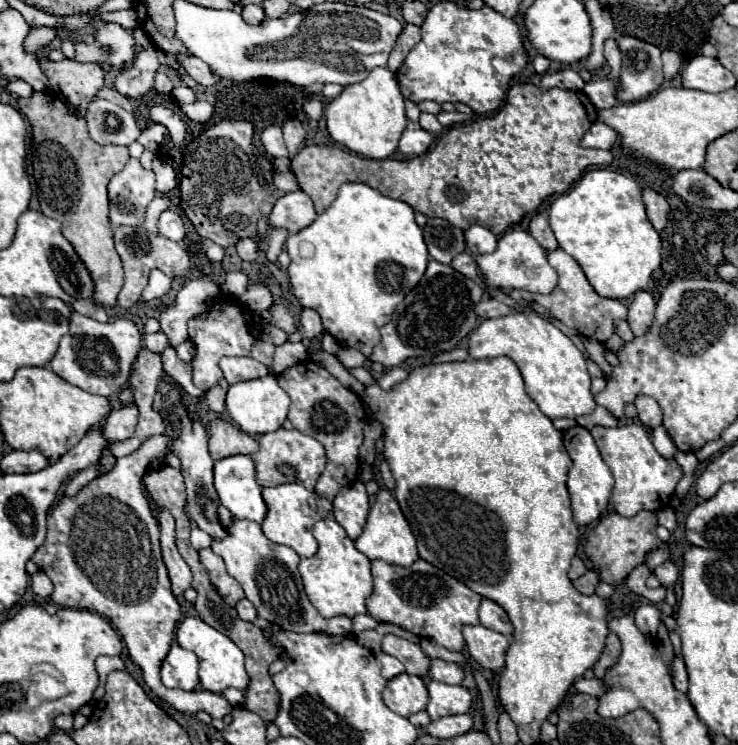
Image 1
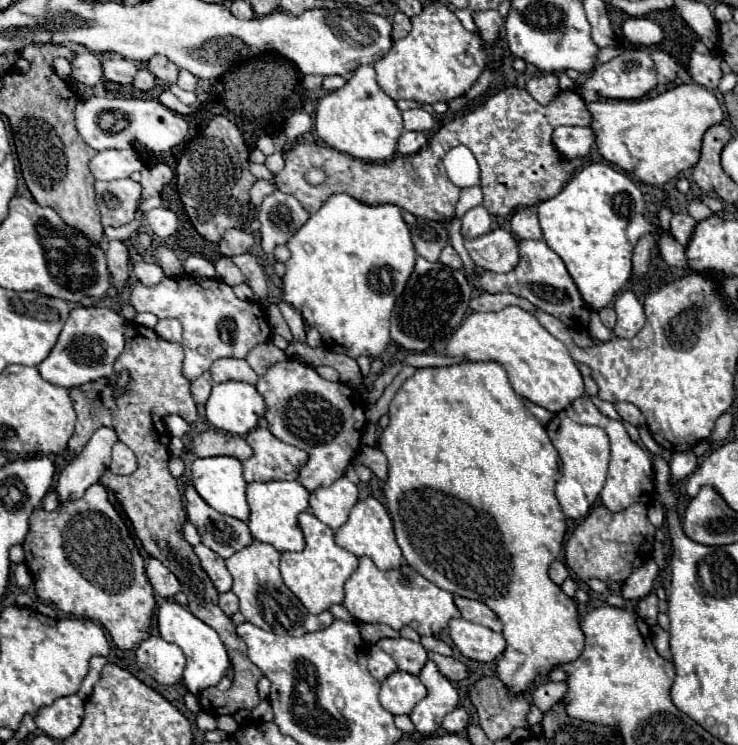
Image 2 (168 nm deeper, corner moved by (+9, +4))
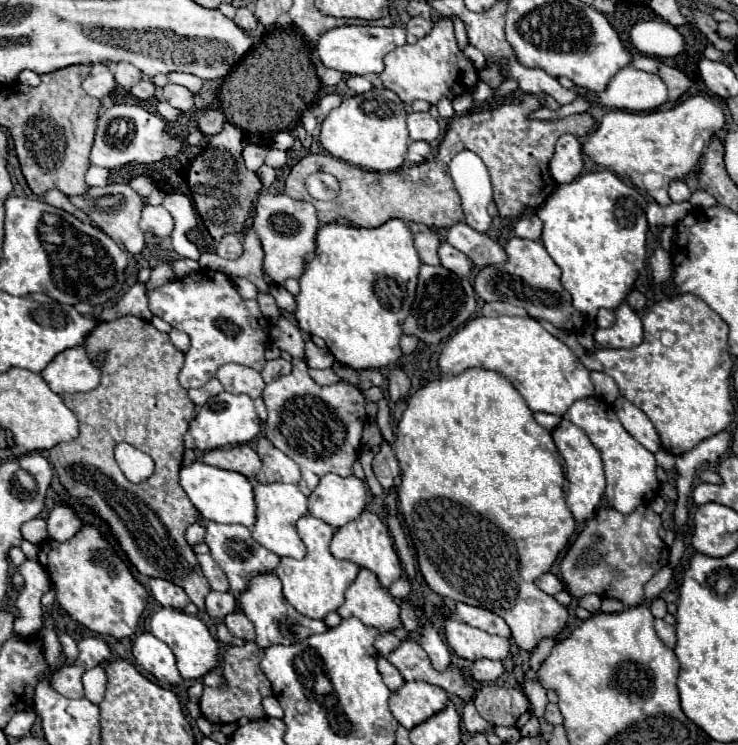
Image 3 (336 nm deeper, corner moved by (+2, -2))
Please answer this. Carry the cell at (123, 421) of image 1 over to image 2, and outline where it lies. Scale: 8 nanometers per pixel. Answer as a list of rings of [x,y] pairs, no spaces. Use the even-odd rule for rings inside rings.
[[[101,427],[93,433],[81,455],[77,455],[59,475],[55,493],[59,497],[59,505],[67,501],[81,499],[83,493],[99,481],[103,471],[111,461],[111,447],[115,445],[117,435],[113,429]]]

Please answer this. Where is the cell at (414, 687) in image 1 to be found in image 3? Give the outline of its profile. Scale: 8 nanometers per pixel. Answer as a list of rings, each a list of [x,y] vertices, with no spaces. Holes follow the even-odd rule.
[[[408,681],[390,695],[390,711],[400,725],[412,729],[442,711],[446,701],[448,693],[442,687],[424,681]]]

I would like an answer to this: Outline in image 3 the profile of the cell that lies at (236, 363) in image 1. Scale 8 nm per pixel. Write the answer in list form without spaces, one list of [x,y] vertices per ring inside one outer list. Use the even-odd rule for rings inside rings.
[[[222,365],[222,369],[218,369],[216,377],[226,391],[246,393],[252,399],[260,397],[262,389],[266,385],[258,371],[254,371],[250,367],[244,367],[244,365]]]

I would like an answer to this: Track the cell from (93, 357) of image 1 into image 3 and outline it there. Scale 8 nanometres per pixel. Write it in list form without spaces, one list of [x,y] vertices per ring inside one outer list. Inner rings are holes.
[[[78,345],[62,351],[52,359],[52,363],[42,371],[44,381],[58,395],[92,391],[100,383],[100,367],[106,359],[106,353],[90,357],[86,345]]]

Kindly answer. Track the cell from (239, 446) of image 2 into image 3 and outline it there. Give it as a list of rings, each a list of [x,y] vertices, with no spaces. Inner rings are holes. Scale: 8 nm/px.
[[[236,445],[236,447],[220,447],[210,449],[204,453],[202,461],[206,465],[214,465],[220,469],[230,469],[246,475],[250,481],[256,477],[256,473],[262,467],[262,461],[258,453],[248,445]]]

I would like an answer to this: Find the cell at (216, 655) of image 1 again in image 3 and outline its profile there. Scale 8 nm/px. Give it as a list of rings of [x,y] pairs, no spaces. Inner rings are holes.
[[[162,607],[158,613],[152,615],[150,629],[160,641],[164,641],[174,651],[176,661],[178,661],[178,671],[184,679],[198,681],[208,671],[212,671],[220,665],[218,639],[208,631],[208,627],[198,617],[188,615],[184,611],[178,611],[178,609],[172,609],[172,607]]]

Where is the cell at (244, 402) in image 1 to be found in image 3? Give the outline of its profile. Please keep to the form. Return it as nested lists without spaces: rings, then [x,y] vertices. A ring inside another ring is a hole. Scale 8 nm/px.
[[[224,391],[216,397],[212,397],[204,407],[200,407],[196,419],[190,423],[188,433],[184,435],[184,445],[190,449],[208,451],[208,449],[216,449],[216,447],[248,443],[258,433],[260,433],[260,419],[256,415],[254,401],[244,393],[234,395],[234,393]]]

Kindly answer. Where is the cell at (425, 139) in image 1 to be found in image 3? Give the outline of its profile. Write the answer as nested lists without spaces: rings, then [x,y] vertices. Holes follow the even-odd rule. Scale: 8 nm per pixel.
[[[412,141],[410,147],[408,147],[406,159],[408,159],[410,163],[422,163],[424,159],[430,157],[430,153],[432,153],[430,143],[426,143],[426,141]]]

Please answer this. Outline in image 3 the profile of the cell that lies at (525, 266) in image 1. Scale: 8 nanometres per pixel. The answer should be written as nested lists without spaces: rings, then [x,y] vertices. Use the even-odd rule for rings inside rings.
[[[458,223],[450,227],[446,233],[446,241],[464,255],[468,255],[478,267],[488,267],[508,261],[508,255],[498,241],[490,239],[484,233],[474,231],[466,223]]]

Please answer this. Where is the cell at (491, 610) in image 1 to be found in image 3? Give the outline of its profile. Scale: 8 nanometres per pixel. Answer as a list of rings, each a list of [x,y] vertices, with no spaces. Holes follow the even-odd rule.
[[[456,603],[456,617],[472,627],[478,627],[486,633],[492,635],[500,635],[500,637],[510,637],[510,627],[506,625],[506,621],[498,615],[494,615],[488,609],[480,609],[480,607],[472,607],[466,603]]]

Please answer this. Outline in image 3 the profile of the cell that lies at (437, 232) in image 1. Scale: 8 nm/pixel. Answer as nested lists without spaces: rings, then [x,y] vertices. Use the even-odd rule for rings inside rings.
[[[422,229],[420,233],[414,235],[414,245],[418,249],[418,255],[422,259],[422,263],[426,265],[440,265],[440,257],[438,257],[438,247],[440,247],[440,237],[436,231],[432,229]]]

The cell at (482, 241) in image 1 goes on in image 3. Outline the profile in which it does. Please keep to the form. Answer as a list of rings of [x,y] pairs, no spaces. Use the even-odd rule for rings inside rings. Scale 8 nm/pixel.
[[[460,151],[450,161],[450,175],[462,199],[466,225],[478,233],[486,233],[492,225],[492,217],[486,211],[492,201],[492,183],[486,165],[476,153]]]

